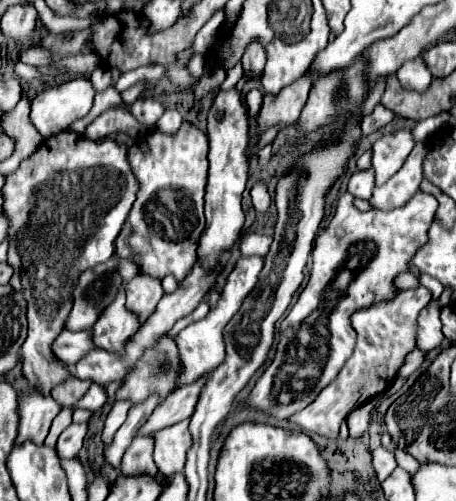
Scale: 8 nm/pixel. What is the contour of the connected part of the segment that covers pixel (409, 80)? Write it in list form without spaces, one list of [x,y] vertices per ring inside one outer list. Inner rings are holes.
[[[417,57],[415,61],[409,61],[405,63],[399,71],[397,71],[397,79],[401,83],[403,89],[407,91],[417,91],[417,93],[425,93],[431,85],[431,75],[429,75],[429,69],[425,67],[423,59]]]

